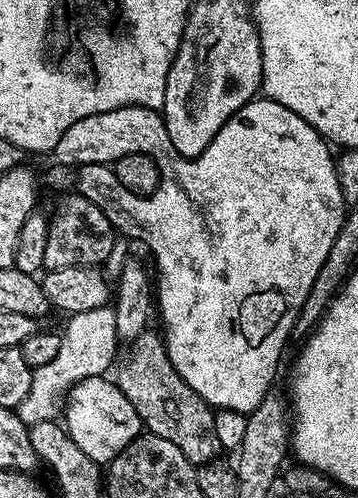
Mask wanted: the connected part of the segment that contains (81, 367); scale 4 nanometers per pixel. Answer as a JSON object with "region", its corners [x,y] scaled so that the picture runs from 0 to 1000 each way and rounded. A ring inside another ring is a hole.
{"region":[[[296,610],[237,627],[209,629],[184,641],[182,663],[173,661],[162,713],[134,731],[92,743],[95,761],[159,759],[170,789],[190,789],[196,777],[237,761],[291,757],[318,737],[330,711],[327,695],[338,691],[321,653],[316,614]]]}

